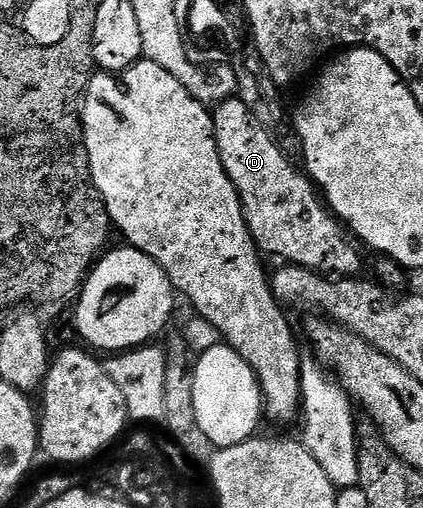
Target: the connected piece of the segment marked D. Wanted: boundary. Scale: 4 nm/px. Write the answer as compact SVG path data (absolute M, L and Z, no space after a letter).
M238 97L217 103L213 107L212 117L214 139L224 172L238 189L246 223L259 251L266 256L275 254L282 258L278 260L283 263L303 266L306 270L326 276L361 275L359 247L342 235L343 227L339 219L320 201L309 177L282 155L281 148L270 139L273 138L271 131L249 114L248 108Z

